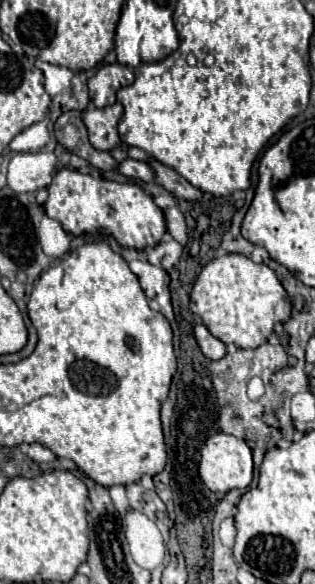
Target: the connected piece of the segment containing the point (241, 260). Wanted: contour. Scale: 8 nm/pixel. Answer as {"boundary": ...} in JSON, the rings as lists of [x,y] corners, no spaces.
{"boundary":[[[226,254],[222,258],[212,260],[210,264],[206,264],[194,282],[190,300],[192,300],[190,310],[202,318],[206,328],[224,344],[236,344],[238,348],[262,346],[268,340],[268,336],[274,332],[274,324],[290,320],[290,314],[292,314],[292,302],[290,302],[284,286],[280,284],[276,272],[272,268],[268,268],[266,264],[256,264],[242,254]]]}

